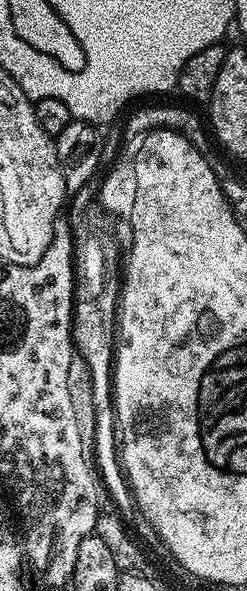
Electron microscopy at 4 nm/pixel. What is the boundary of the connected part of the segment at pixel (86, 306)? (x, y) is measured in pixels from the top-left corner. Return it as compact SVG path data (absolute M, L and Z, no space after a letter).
M95 179L87 181L70 199L67 206L67 223L72 231L74 247L74 292L73 292L73 324L81 324L81 320L101 320L101 308L97 304L109 304L105 308L105 328L116 329L116 318L119 314L119 299L121 289L121 261L119 262L119 244L111 226L112 219L101 208L97 199L99 188Z

